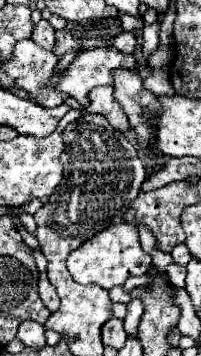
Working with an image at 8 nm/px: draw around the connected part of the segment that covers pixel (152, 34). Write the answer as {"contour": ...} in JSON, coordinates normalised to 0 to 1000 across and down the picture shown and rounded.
{"contour":[[[796,59],[716,76],[716,121],[706,121],[716,160],[746,160],[756,143],[776,143],[786,132],[786,76],[796,76]]]}

